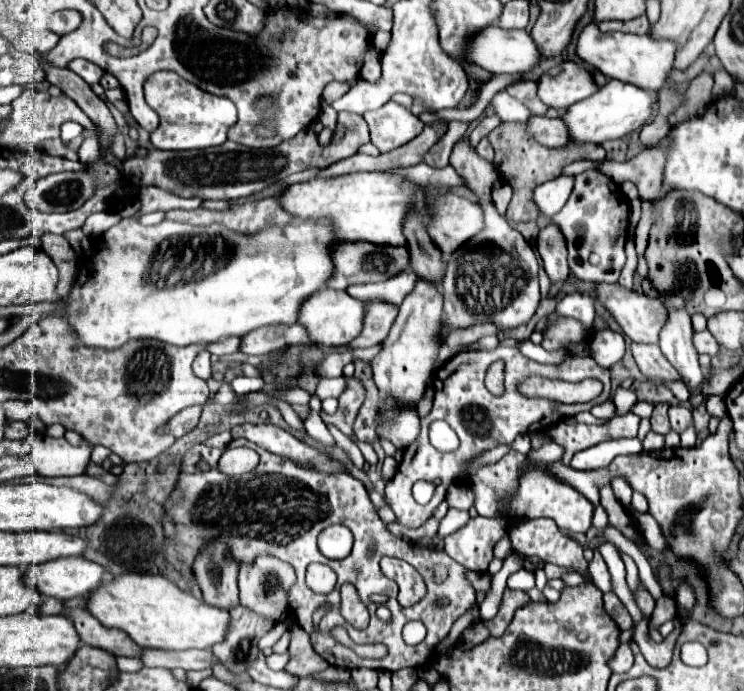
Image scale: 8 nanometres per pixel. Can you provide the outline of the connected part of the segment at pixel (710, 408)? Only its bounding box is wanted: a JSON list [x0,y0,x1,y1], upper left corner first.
[706,396,726,420]

